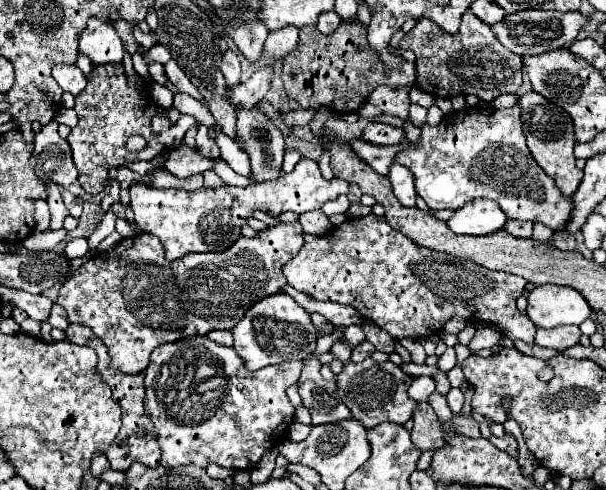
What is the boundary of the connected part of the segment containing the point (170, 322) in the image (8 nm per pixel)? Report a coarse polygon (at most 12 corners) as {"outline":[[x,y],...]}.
{"outline":[[301,224],[169,264],[157,236],[63,284],[69,324],[137,374],[287,284]]}

